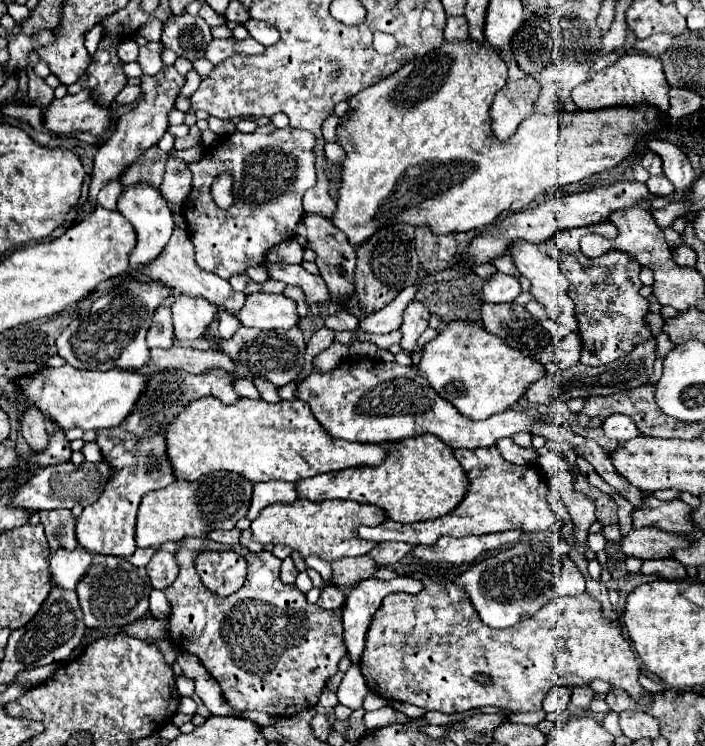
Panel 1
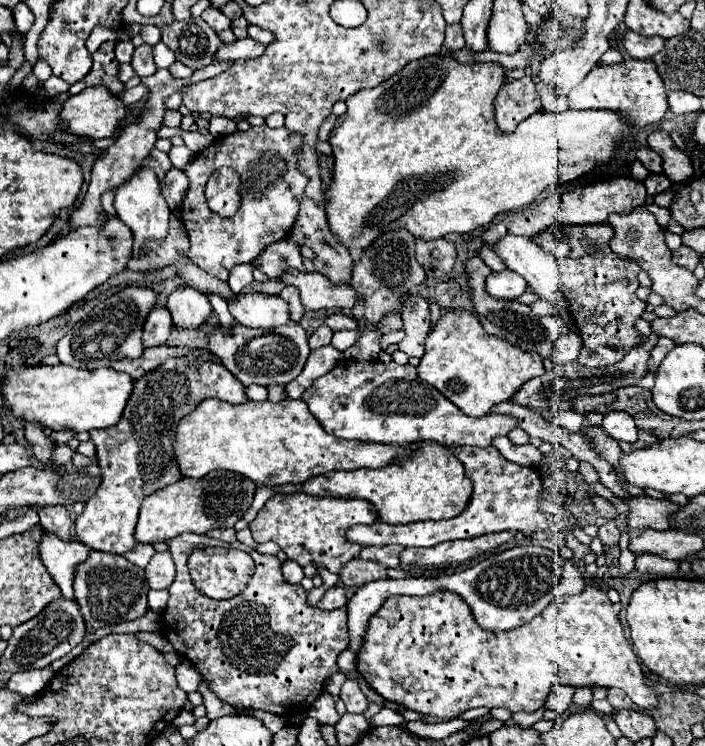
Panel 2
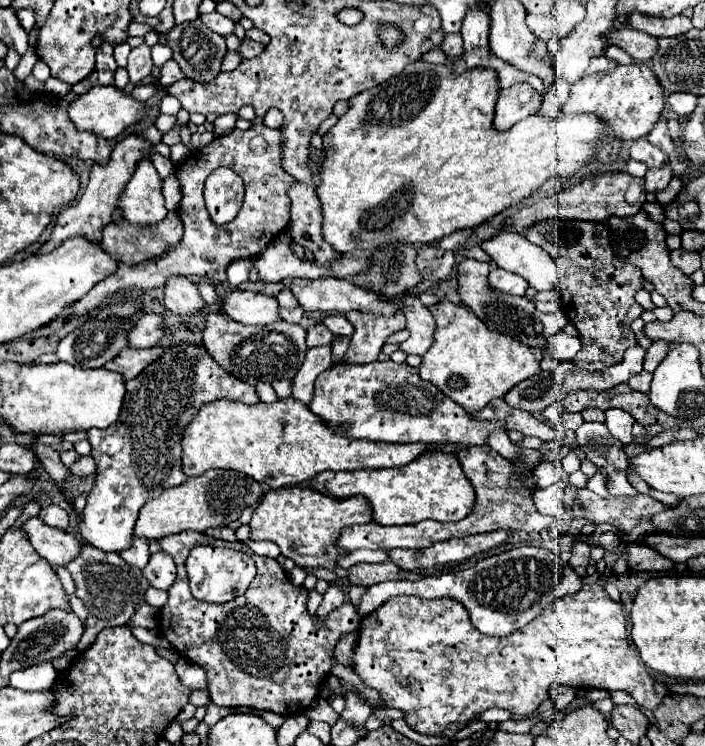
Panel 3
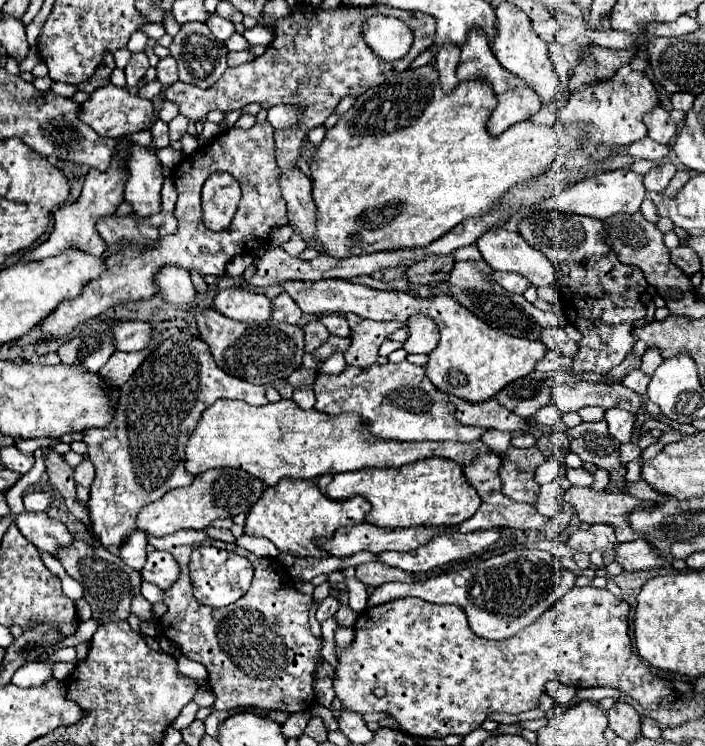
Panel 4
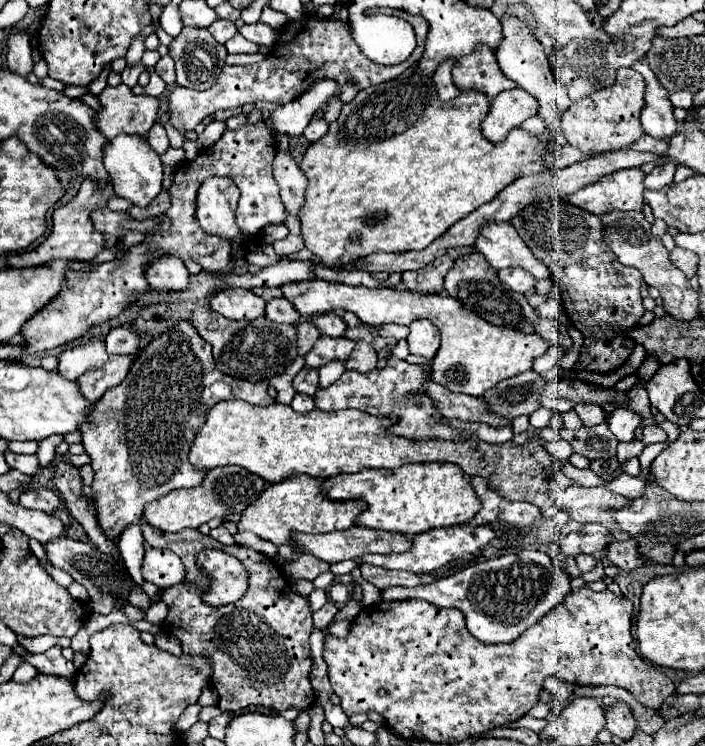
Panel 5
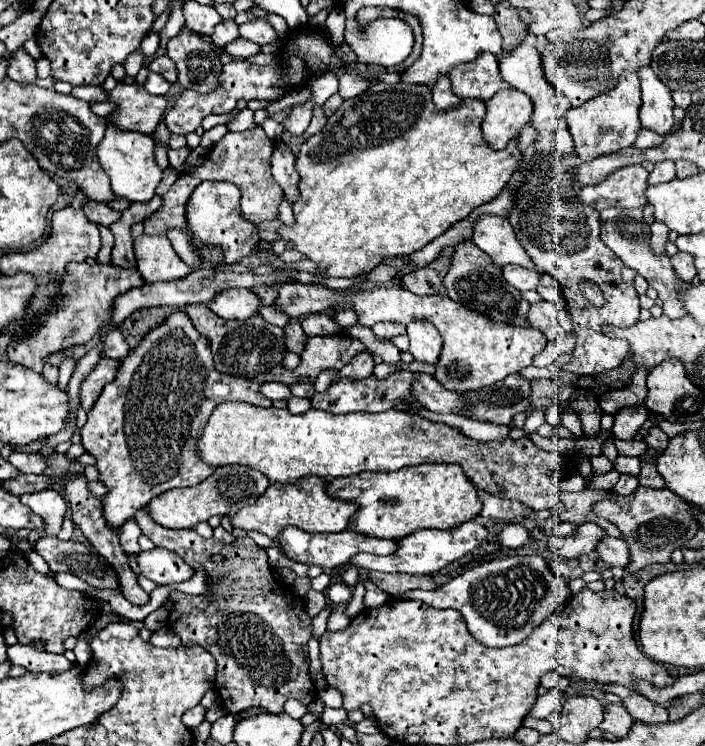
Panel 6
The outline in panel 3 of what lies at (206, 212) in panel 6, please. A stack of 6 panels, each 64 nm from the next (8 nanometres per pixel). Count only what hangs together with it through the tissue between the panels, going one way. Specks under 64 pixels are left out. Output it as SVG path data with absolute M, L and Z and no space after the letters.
M216 168L206 178L204 188L206 208L216 224L226 224L236 218L240 204L244 200L244 184L236 172L230 168Z

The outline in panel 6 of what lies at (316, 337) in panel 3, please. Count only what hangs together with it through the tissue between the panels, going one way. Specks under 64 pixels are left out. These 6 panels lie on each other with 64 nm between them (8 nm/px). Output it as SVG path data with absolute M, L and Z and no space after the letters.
M292 320L290 324L286 324L286 326L284 326L284 330L288 332L288 350L290 350L290 352L294 352L294 354L302 354L304 346L306 346L304 342L308 340L308 336L306 336L304 328L300 326L300 322Z

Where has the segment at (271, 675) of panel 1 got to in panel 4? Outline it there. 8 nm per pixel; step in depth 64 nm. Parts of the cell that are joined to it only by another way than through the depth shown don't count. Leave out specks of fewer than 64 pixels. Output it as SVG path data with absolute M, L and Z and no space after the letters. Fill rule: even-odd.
M176 532L168 534L164 538L154 538L148 536L148 544L152 544L156 550L166 550L170 552L178 566L180 566L180 578L164 592L164 604L166 604L166 614L160 618L160 628L162 634L172 640L180 652L206 666L208 670L208 682L212 692L216 694L214 708L216 710L230 710L230 708L262 708L262 710L282 710L282 712L302 712L308 710L314 704L314 674L316 666L320 662L320 652L322 652L322 636L316 638L310 632L308 624L308 608L312 602L312 596L302 594L294 588L292 580L286 574L286 568L272 558L260 558L252 554L250 550L244 550L236 544L224 544L218 540L212 540L206 536L206 532ZM200 546L218 546L218 548L228 548L234 552L240 552L254 564L254 580L250 590L236 600L230 606L224 608L210 608L200 604L192 596L192 586L190 586L190 576L188 576L188 562L190 562L190 552ZM344 604L340 606L340 610L338 610L338 626L340 628L354 628L356 618L358 618L358 614L350 606L344 606Z

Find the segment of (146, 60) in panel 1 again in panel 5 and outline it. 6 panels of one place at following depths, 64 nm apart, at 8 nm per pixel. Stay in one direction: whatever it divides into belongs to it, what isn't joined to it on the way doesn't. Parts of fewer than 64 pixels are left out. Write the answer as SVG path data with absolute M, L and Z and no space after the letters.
M138 62L138 64L134 64L134 66L126 66L126 70L122 72L122 82L124 82L126 86L134 88L134 86L138 84L138 76L140 76L144 70L146 70L146 66L144 66L142 62Z

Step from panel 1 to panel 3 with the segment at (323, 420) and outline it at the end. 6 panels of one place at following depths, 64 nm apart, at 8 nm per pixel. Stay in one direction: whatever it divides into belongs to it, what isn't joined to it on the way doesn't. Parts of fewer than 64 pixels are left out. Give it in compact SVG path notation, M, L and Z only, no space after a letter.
M340 362L316 378L310 410L342 436L372 442L424 442L424 444L464 444L484 446L496 430L506 430L504 422L480 420L448 400L434 384L420 380L418 368L388 362L348 364Z

